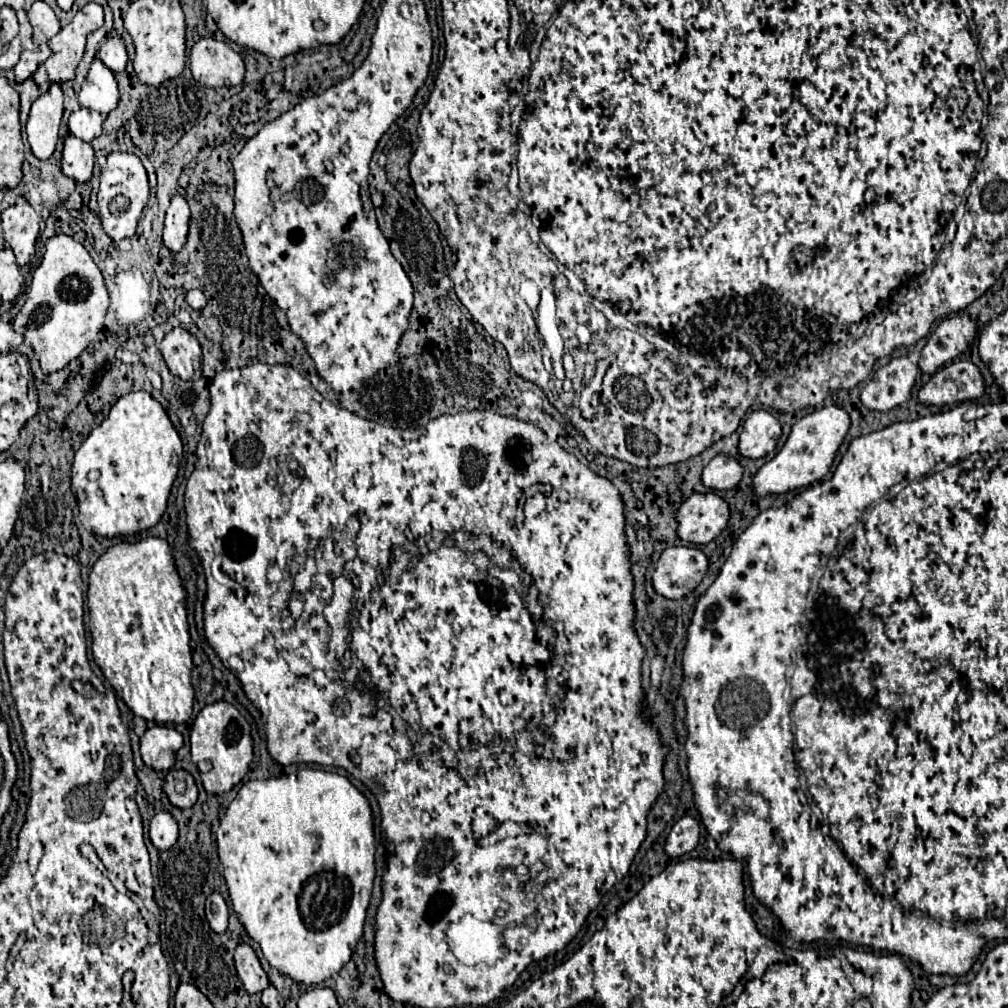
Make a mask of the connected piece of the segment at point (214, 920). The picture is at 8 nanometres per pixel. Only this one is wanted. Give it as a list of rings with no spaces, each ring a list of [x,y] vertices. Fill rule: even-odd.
[[[213,892],[207,902],[205,902],[205,912],[207,912],[207,922],[211,926],[213,932],[217,934],[223,934],[227,930],[227,918],[229,918],[229,912],[227,912],[227,904],[225,900],[221,898],[221,894]]]

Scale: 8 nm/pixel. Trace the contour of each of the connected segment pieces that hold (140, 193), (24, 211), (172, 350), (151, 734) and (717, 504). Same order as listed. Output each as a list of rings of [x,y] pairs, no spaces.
[[[123,152],[109,154],[107,168],[101,172],[101,188],[99,188],[99,216],[105,234],[115,242],[131,238],[135,234],[141,210],[147,204],[147,200],[149,200],[149,182],[141,160],[135,154],[123,154]]]
[[[19,198],[1,214],[5,244],[15,252],[17,264],[25,266],[35,256],[35,242],[39,234],[41,216],[27,204],[25,198]]]
[[[173,328],[161,342],[161,354],[171,374],[183,380],[201,378],[201,344],[185,328]]]
[[[153,726],[141,736],[139,752],[145,766],[153,770],[169,770],[175,764],[175,752],[183,746],[183,738],[175,728]]]
[[[693,494],[687,498],[677,512],[677,534],[689,544],[709,544],[713,542],[729,522],[727,502],[715,494]]]

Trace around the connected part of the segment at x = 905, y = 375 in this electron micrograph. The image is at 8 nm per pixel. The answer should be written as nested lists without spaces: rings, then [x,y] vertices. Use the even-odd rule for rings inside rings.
[[[909,356],[893,358],[881,366],[861,392],[861,404],[869,410],[889,412],[895,406],[911,398],[915,380],[919,378],[919,366]]]

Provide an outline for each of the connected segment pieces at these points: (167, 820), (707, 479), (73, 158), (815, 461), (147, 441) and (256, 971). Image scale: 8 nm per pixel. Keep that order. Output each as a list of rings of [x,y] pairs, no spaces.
[[[159,812],[151,818],[149,838],[157,850],[169,850],[177,842],[177,822],[169,812]]]
[[[719,454],[703,470],[703,484],[711,490],[731,490],[741,482],[743,468],[733,456]]]
[[[69,134],[63,146],[63,172],[77,182],[89,182],[93,172],[93,162],[95,162],[93,146]]]
[[[835,404],[803,416],[797,424],[793,424],[791,434],[789,434],[785,446],[777,452],[777,456],[755,474],[755,478],[753,478],[755,494],[757,496],[783,494],[783,492],[789,492],[795,488],[809,486],[809,484],[821,480],[823,476],[827,476],[831,470],[831,464],[833,464],[833,458],[849,432],[849,426],[851,426],[849,412]]]
[[[129,392],[121,396],[109,410],[107,418],[89,432],[89,436],[75,452],[71,492],[77,498],[79,520],[85,530],[101,538],[131,538],[153,528],[167,508],[167,498],[173,480],[177,478],[177,456],[181,454],[181,438],[157,400],[153,400],[147,392]]]
[[[239,944],[235,950],[235,968],[249,994],[259,994],[269,986],[267,974],[261,968],[261,962],[255,950],[249,944]]]

